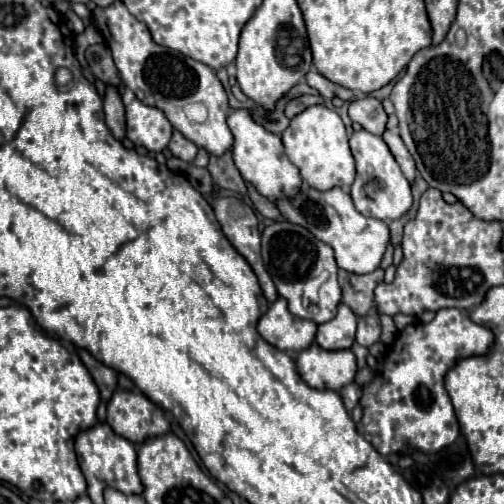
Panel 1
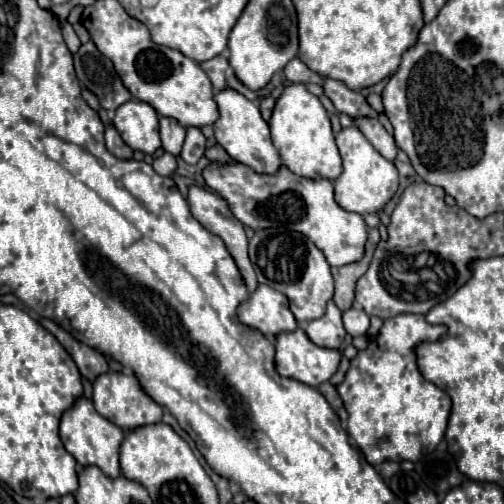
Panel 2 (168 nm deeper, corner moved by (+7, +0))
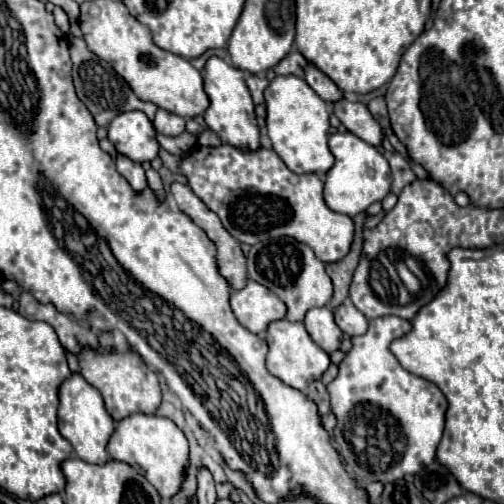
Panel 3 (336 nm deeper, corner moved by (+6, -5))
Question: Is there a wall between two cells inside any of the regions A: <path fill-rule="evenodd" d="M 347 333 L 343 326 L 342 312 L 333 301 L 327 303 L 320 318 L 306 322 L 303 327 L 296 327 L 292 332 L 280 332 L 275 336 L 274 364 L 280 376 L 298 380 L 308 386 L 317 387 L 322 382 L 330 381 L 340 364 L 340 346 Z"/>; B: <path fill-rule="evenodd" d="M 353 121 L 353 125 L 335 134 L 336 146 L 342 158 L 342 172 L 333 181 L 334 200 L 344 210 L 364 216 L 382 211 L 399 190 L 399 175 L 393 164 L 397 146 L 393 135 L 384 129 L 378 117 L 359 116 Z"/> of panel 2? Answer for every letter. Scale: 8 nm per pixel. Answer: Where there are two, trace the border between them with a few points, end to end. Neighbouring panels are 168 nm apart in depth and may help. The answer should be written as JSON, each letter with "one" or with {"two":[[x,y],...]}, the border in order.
{"A":{"two":[[303,327],[303,331],[317,345],[337,349]]},"B":{"two":[[353,124],[372,144],[392,162]]}}

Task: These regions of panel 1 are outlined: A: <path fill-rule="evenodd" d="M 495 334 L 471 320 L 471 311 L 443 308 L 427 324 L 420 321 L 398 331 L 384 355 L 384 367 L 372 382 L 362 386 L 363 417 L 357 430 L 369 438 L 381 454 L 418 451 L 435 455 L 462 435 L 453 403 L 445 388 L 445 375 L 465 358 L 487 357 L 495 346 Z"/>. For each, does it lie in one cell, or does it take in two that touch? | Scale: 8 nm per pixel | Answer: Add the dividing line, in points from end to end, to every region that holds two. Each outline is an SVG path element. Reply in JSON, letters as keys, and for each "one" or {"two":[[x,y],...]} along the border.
{"A":"one"}

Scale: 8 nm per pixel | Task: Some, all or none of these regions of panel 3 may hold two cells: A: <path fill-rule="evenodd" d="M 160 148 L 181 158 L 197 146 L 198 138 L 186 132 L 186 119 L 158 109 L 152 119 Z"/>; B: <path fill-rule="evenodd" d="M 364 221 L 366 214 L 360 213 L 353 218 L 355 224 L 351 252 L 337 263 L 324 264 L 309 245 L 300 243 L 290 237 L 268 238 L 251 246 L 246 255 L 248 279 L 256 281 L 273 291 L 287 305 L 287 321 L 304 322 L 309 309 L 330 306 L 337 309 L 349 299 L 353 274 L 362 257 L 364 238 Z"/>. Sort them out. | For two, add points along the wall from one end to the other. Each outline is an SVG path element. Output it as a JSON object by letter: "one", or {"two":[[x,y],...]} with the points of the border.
{"A":{"two":[[185,131],[183,134],[176,136],[158,134]]},"B":{"two":[[326,264],[325,269],[333,287],[329,304]]}}

